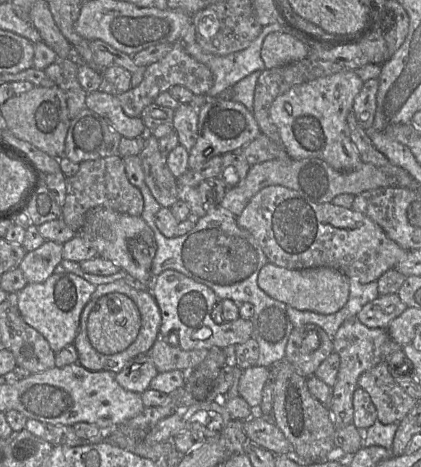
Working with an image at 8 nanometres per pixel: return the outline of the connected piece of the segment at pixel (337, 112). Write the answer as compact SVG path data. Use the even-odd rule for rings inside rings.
M343 70L295 85L273 101L270 119L278 128L281 142L292 159L317 158L340 171L351 171L363 164L351 141L347 123L363 84L353 70Z

